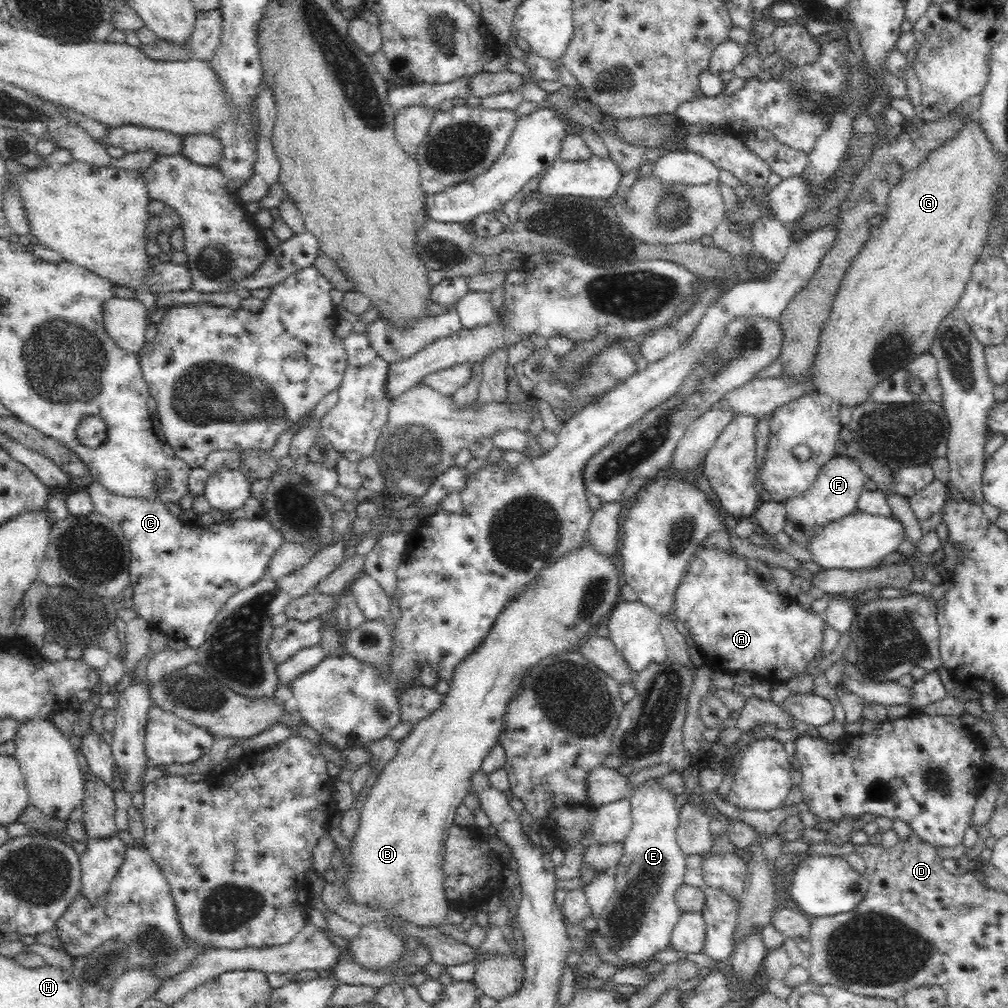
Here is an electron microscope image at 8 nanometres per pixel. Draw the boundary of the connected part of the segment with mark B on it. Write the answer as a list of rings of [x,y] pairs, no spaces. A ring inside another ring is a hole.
[[[584,536],[584,542],[576,550],[562,554],[556,562],[542,568],[540,574],[534,576],[516,598],[512,598],[482,638],[482,644],[454,668],[449,689],[442,695],[442,706],[413,724],[408,735],[399,741],[396,755],[376,776],[360,812],[360,825],[352,838],[352,854],[349,856],[352,872],[348,876],[348,888],[354,902],[391,910],[416,926],[440,930],[450,924],[447,916],[452,911],[450,900],[446,898],[442,871],[445,841],[455,824],[457,809],[472,788],[472,775],[482,772],[484,757],[498,743],[505,727],[507,706],[513,701],[527,672],[546,657],[578,650],[582,638],[588,638],[594,624],[608,616],[622,600],[622,584],[616,558],[594,550]]]

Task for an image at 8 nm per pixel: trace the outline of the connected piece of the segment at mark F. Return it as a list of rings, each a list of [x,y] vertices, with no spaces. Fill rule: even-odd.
[[[838,455],[820,470],[816,480],[800,496],[789,498],[786,503],[786,518],[783,531],[800,546],[806,547],[809,540],[827,524],[852,514],[858,508],[859,496],[864,492],[868,476],[858,463],[846,456]]]

